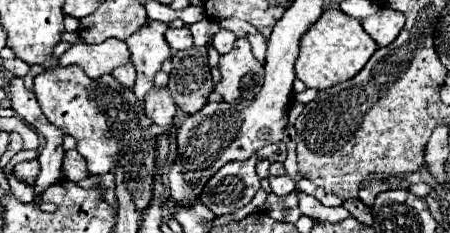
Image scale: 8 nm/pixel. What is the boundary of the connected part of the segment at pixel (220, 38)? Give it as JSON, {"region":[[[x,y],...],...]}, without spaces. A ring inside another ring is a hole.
{"region":[[[220,29],[220,31],[216,33],[214,41],[212,41],[212,47],[214,47],[220,55],[226,55],[226,53],[232,51],[234,41],[236,41],[236,35],[234,35],[232,31],[228,31],[228,29]]]}

